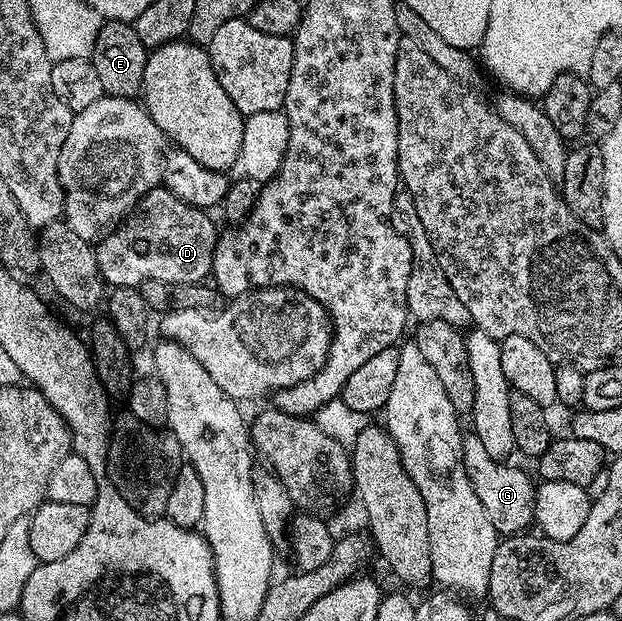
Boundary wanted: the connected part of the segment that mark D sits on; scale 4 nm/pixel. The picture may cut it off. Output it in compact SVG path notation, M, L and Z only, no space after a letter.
M164 185L151 188L144 198L145 200L142 203L140 200L139 206L128 218L118 222L96 244L95 252L98 271L104 282L110 288L121 286L140 288L141 283L148 279L151 281L167 281L168 283L206 282L210 278L213 269L215 245L217 244L217 236L219 234L219 227L216 227L209 220L210 212L179 201L179 197L175 197L175 193L171 193Z

